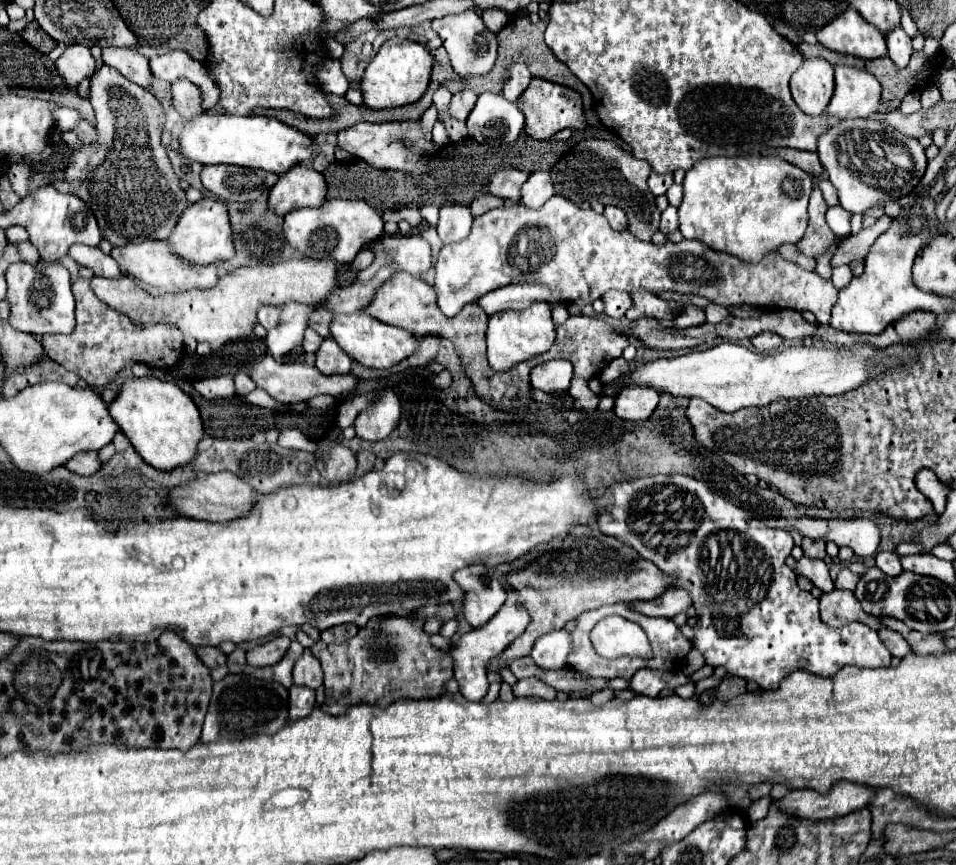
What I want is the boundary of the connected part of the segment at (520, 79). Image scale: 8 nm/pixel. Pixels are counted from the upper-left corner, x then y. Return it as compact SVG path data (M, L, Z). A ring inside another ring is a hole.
M519 55L517 61L511 65L511 77L507 79L507 83L503 87L503 97L507 101L515 101L527 89L529 81L531 81L531 73L527 69L525 59Z

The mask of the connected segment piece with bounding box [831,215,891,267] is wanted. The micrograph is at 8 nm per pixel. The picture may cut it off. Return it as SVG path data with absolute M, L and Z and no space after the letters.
M883 215L875 227L869 227L869 229L861 229L857 235L851 235L847 239L841 241L839 249L835 251L833 259L831 259L831 265L833 267L839 267L843 263L853 263L853 261L859 261L867 255L869 247L875 243L875 239L889 227L891 219L887 215Z

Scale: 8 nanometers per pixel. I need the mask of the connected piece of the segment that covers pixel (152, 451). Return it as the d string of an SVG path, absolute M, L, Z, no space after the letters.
M149 375L129 377L123 381L119 395L109 405L109 413L127 435L135 451L155 469L171 471L179 465L191 463L197 455L197 443L203 437L201 417L191 397L175 383Z

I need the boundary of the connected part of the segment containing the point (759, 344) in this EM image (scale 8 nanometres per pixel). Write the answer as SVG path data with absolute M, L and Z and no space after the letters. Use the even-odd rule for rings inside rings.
M765 331L765 333L755 335L755 337L751 339L751 343L753 343L753 347L755 347L757 351L773 351L773 349L777 349L777 347L783 345L783 337L779 337L777 333Z

